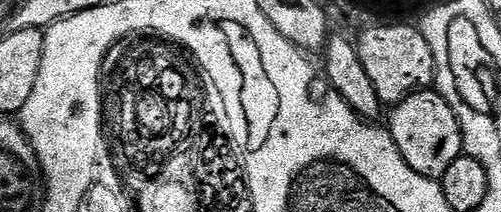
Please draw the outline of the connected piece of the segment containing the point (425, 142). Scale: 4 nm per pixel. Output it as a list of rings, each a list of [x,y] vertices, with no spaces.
[[[436,89],[416,91],[392,108],[387,122],[389,135],[395,141],[403,161],[425,179],[440,180],[443,173],[463,153],[465,142],[457,114]]]

